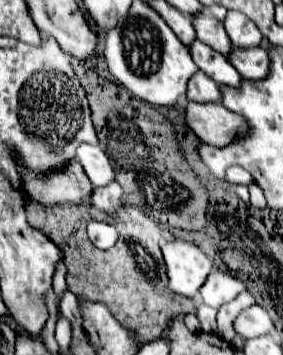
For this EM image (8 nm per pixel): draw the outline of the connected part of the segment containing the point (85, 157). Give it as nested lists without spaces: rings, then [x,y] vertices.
[[[82,144],[78,148],[76,154],[78,162],[84,166],[84,172],[88,174],[88,178],[92,180],[92,184],[96,188],[102,188],[110,182],[114,182],[114,166],[112,160],[108,158],[108,154],[104,150],[100,150],[98,146],[90,146],[90,144]]]

